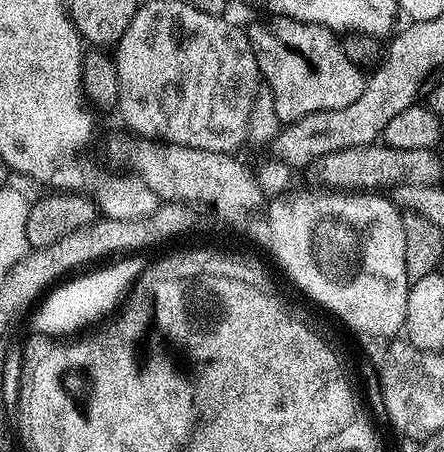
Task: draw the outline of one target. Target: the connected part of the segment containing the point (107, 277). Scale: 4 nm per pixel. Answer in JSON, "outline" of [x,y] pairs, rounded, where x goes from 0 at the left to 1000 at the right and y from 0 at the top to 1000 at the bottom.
{"outline":[[[295,560],[223,591],[160,611],[108,644],[74,686],[81,719],[99,732],[158,732],[223,697],[255,690],[291,650],[311,611],[329,600],[333,577],[322,562]]]}

